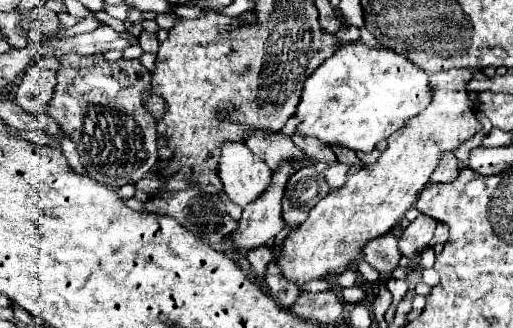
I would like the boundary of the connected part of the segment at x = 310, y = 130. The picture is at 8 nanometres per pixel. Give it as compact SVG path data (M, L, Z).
M360 41L342 45L306 79L296 113L302 123L296 133L318 137L328 145L370 153L378 141L388 139L406 119L418 115L430 99L432 83L428 73L416 67L408 55L398 55L384 45L366 45Z

